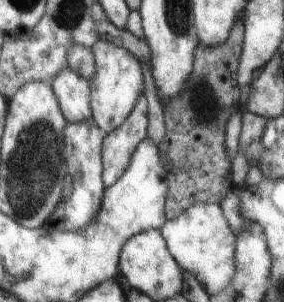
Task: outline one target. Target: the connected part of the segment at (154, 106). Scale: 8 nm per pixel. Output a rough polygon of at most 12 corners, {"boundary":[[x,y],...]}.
{"boundary":[[140,61],[148,103],[146,139],[160,145],[164,139],[164,109],[156,95],[150,65]]}

